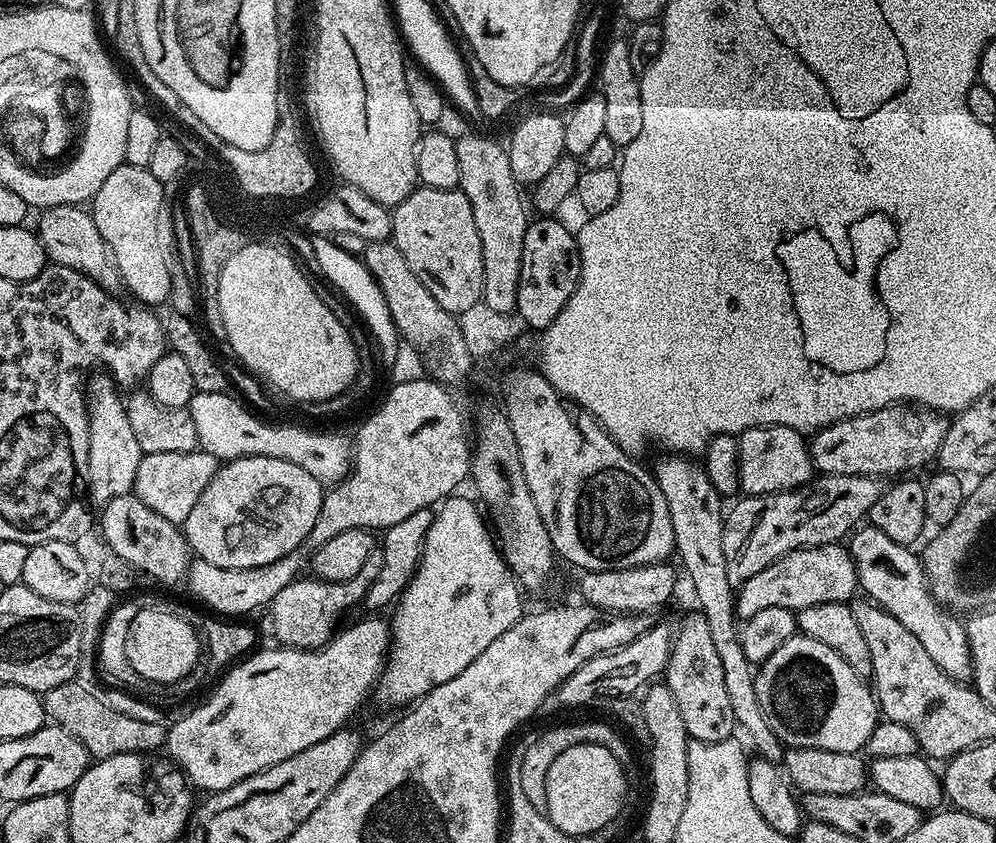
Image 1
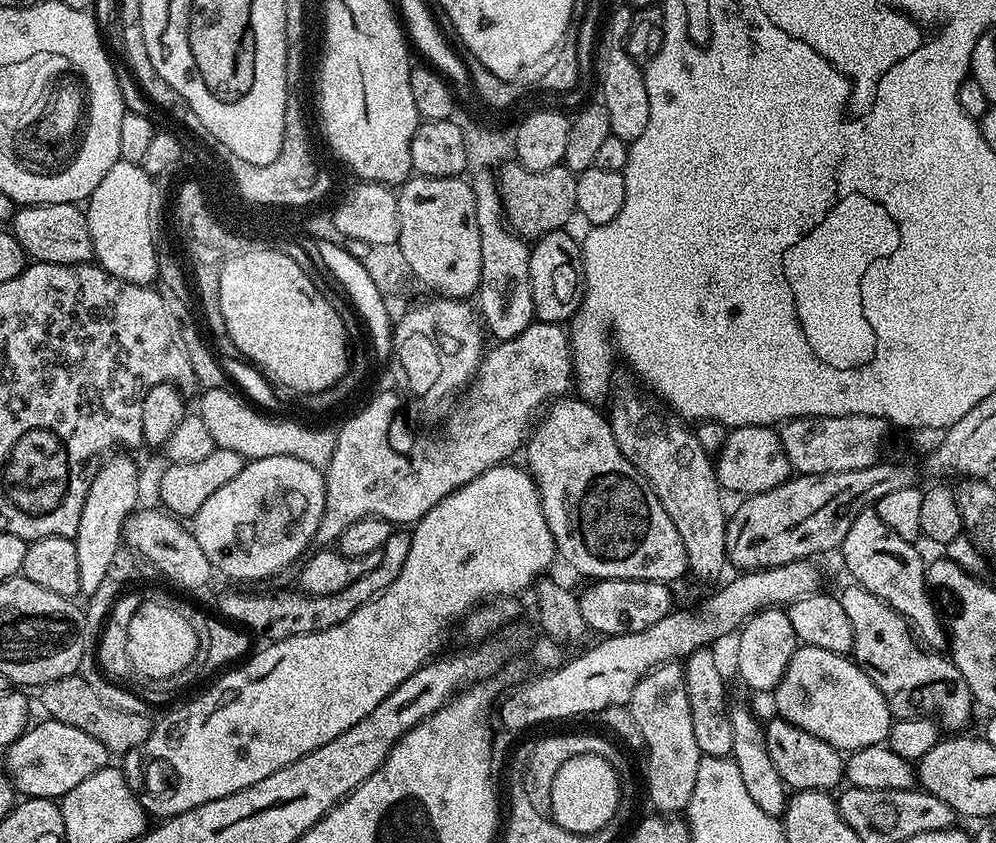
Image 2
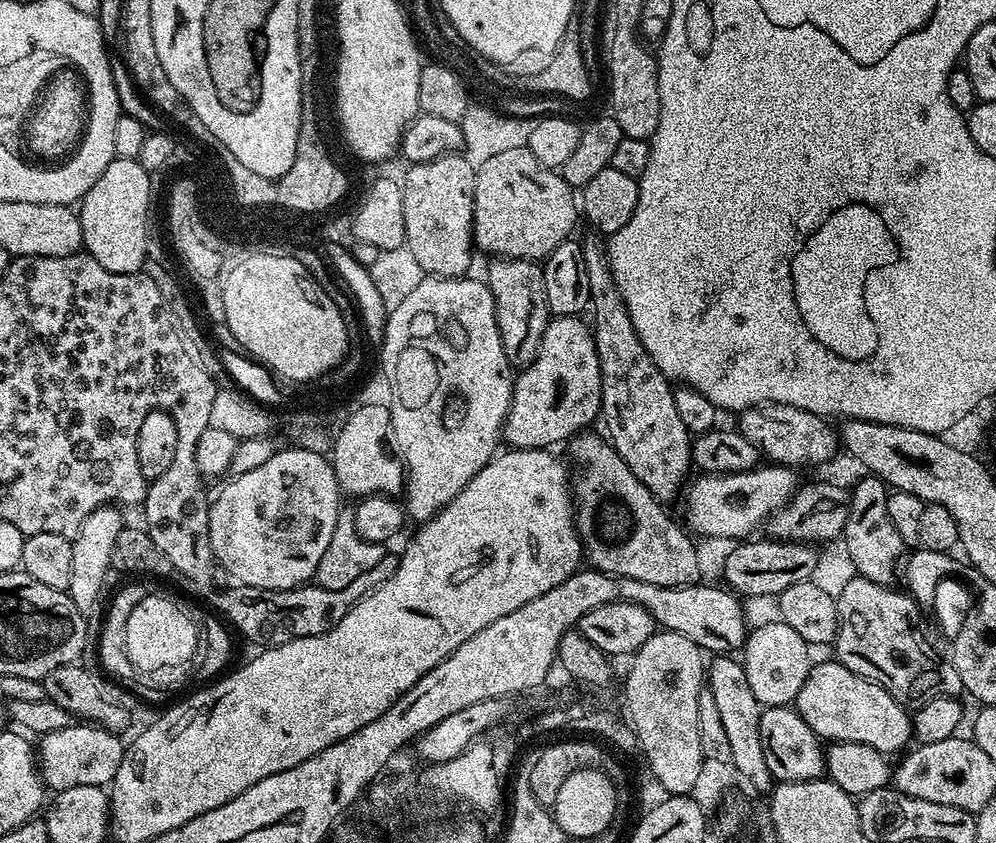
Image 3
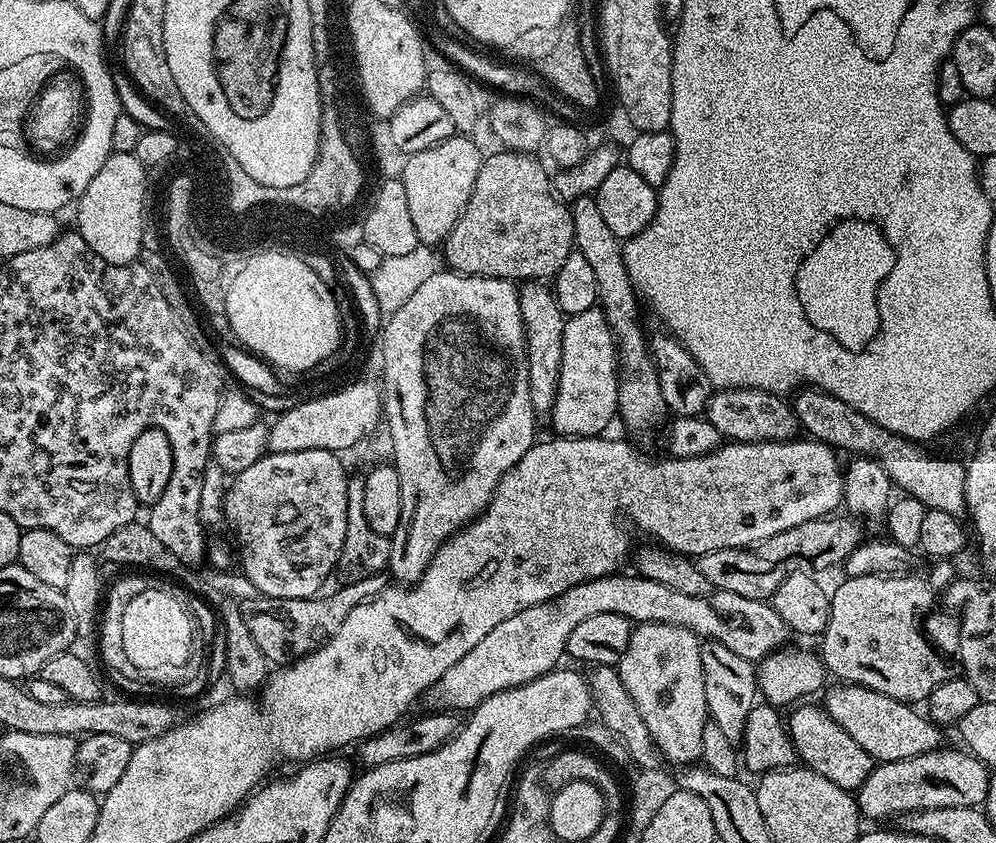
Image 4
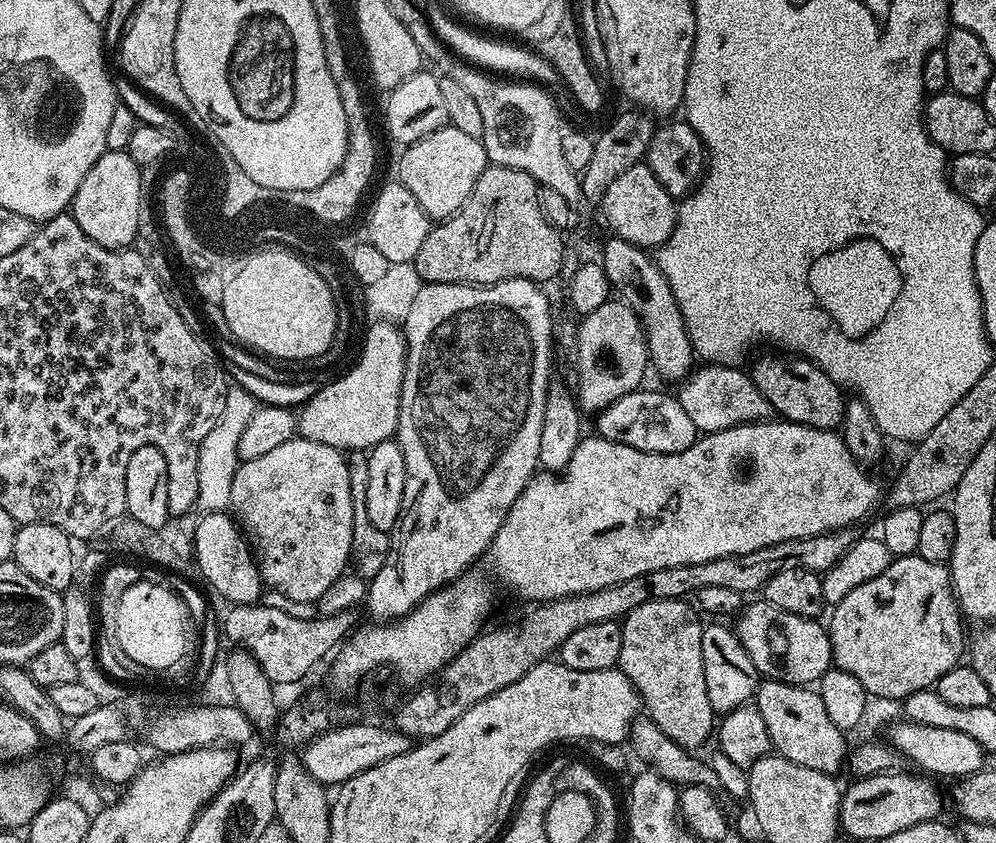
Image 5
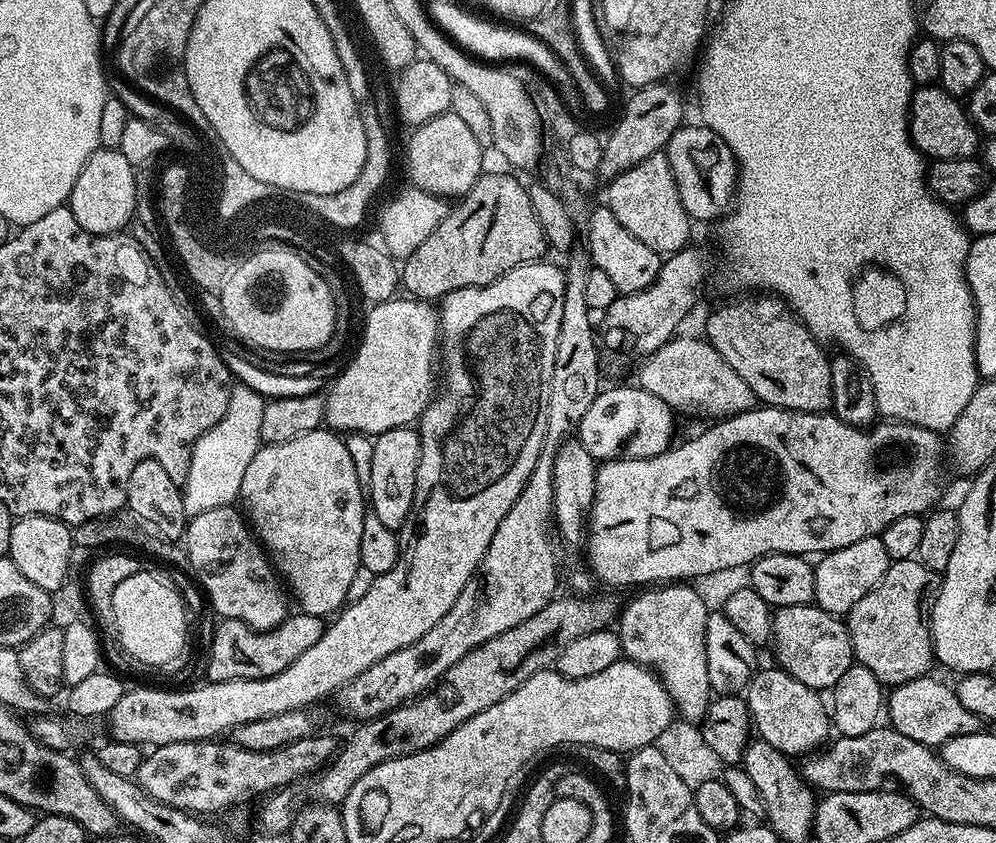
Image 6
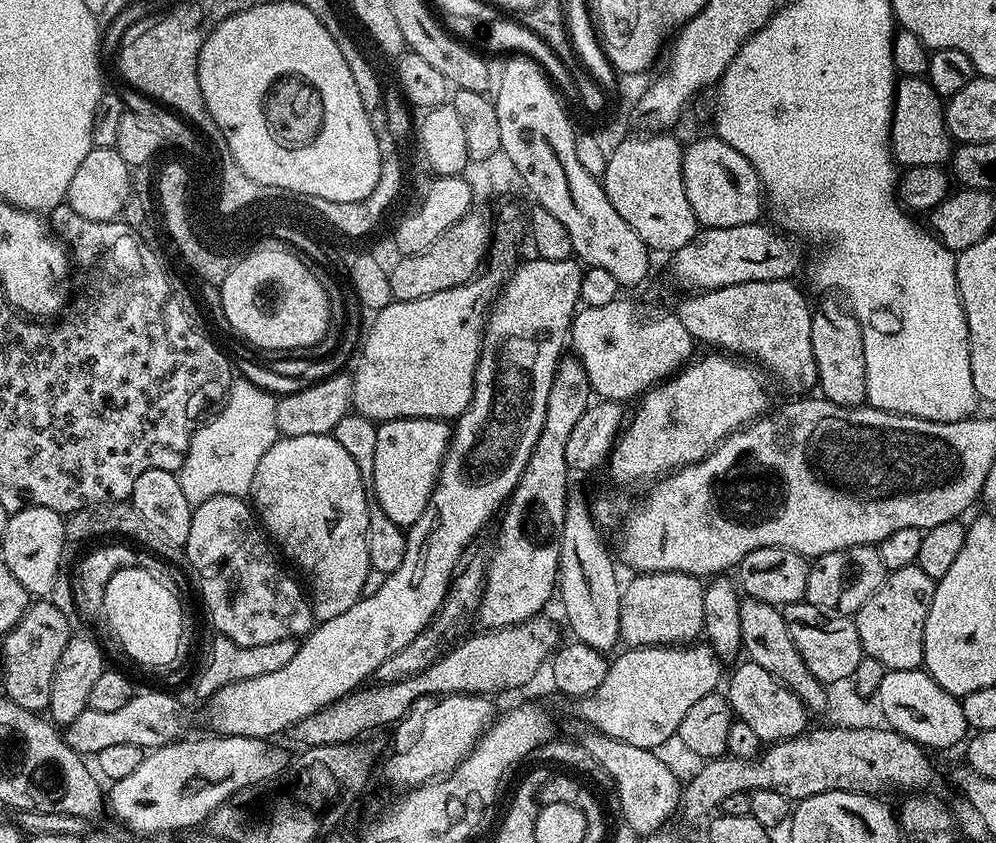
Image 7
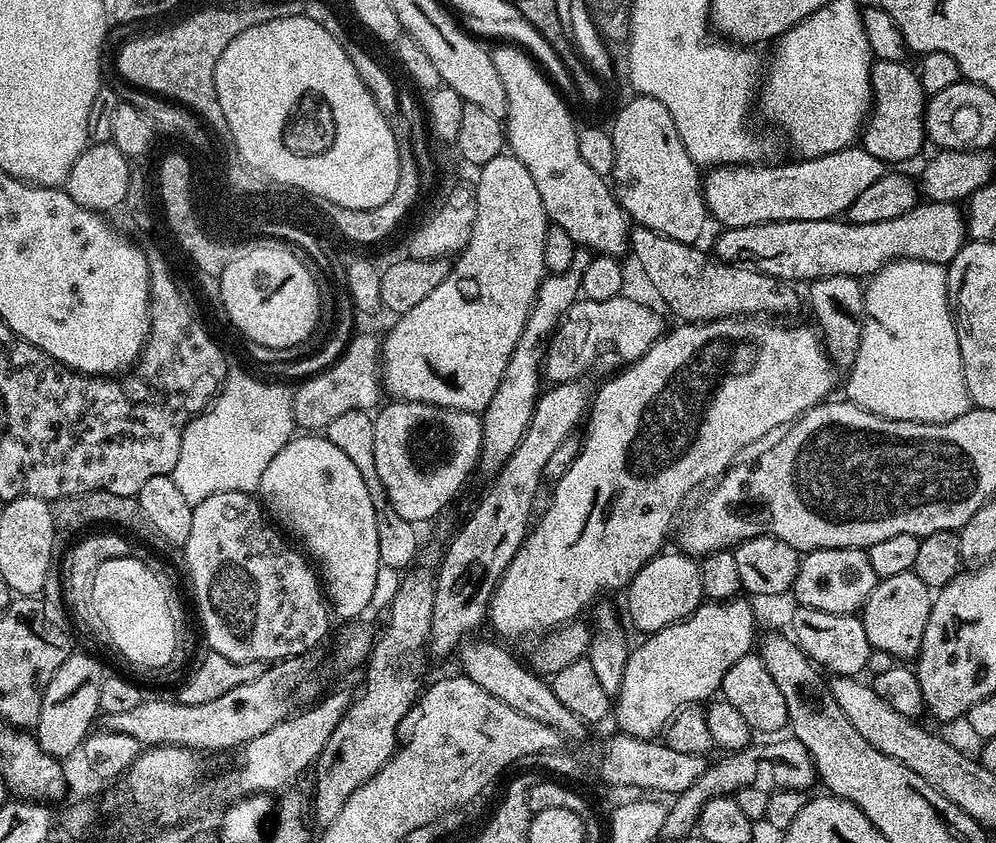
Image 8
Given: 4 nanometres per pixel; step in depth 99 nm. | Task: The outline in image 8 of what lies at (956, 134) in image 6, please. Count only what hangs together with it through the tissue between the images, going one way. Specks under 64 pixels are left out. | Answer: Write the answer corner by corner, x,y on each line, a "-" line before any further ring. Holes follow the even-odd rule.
876,60
872,65
872,106
862,129
862,146
874,158
888,166
904,166
926,145
924,110
926,97
922,90
920,73
908,62

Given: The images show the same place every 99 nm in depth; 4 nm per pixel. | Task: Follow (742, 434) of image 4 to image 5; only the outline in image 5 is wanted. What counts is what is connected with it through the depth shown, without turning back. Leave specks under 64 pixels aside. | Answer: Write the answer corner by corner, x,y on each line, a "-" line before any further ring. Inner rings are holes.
709,363
700,367
697,367
692,375
679,385
680,392
678,391
678,399
682,402
682,410
686,410
688,417
693,420
697,433
707,434
718,430
730,430
734,426
754,424
757,420
766,420
773,415
770,402
764,397
762,390
758,390
758,386
754,386
751,375
745,369
743,372
743,367

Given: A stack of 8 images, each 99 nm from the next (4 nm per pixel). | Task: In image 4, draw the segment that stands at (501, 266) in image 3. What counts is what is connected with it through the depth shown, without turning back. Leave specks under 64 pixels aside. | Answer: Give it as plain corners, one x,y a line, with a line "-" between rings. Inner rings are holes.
524,282
519,285
520,309
524,323
528,354
528,381
530,382
530,402
537,414
551,413
552,404
556,401
560,363
562,362
562,338
564,321
558,302
551,287
540,282

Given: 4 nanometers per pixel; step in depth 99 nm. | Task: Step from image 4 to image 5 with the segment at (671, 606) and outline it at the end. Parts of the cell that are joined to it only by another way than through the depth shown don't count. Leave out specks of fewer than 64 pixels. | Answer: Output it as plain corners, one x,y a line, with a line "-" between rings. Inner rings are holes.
763,598
756,599
753,604
745,603
734,620
736,637
750,654
750,662
754,662
756,671
761,677
780,680
783,684
815,685
833,667
832,643
828,637
827,627
823,623
819,624
819,619
790,614
790,610
778,610
778,606
768,603

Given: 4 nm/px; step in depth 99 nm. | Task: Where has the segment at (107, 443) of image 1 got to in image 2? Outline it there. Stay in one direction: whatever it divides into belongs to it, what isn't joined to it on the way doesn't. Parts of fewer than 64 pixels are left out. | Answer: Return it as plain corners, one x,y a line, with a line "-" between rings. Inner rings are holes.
112,454
97,468
90,481
90,490
84,499
79,520
74,524
74,539
78,556
78,578
80,592
94,592
108,578
108,571
114,562
114,554
122,547
124,522
137,511
136,499
140,496
140,472
131,460
131,455

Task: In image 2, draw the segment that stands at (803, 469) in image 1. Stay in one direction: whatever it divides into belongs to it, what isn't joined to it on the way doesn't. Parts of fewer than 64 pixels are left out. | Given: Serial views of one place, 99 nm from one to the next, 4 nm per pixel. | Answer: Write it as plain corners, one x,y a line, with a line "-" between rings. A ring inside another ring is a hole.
755,424
731,429
726,442
715,453
716,477
725,493
741,492
741,497
757,496
766,490
774,490
782,482
790,479
790,465
786,450
782,450
777,429
772,426

